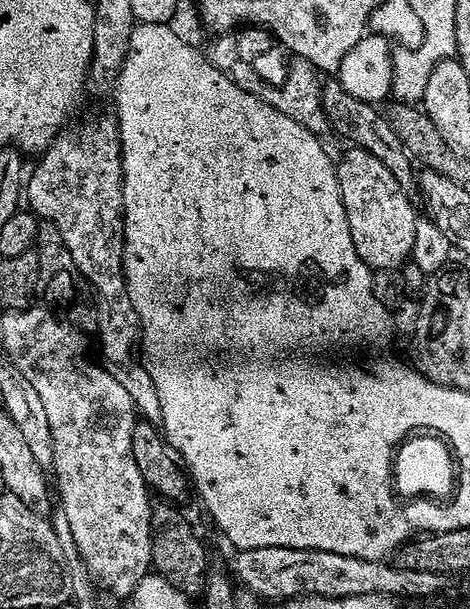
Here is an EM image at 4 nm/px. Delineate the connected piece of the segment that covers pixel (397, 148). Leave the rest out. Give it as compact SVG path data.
M331 79L328 81L331 82L328 85L326 82L322 86L322 90L323 113L327 116L330 128L336 129L347 140L347 143L361 149L367 149L377 159L381 159L381 163L385 163L385 167L389 167L389 171L397 179L397 183L401 183L401 191L405 191L407 198L412 203L418 202L421 194L416 166L413 164L411 154L401 143L401 139L397 139L397 131L393 131L393 127L387 122L386 116L374 104L363 102L361 99L349 95L349 92L339 85L338 80Z

